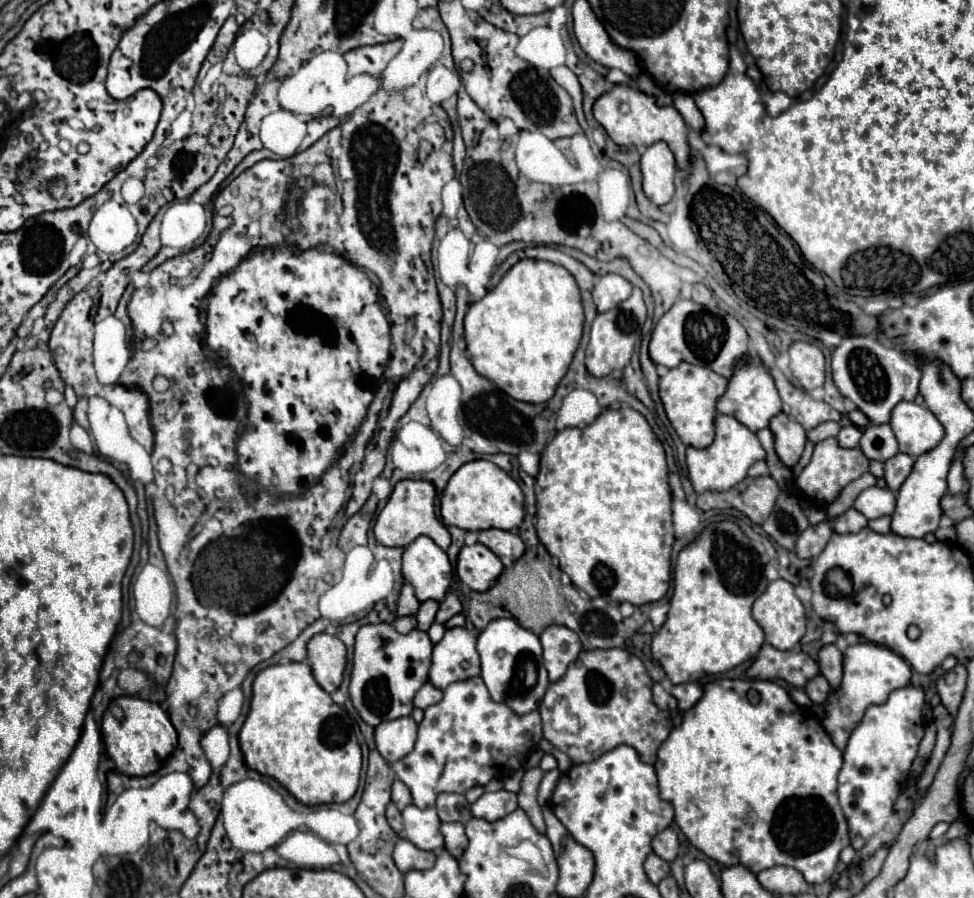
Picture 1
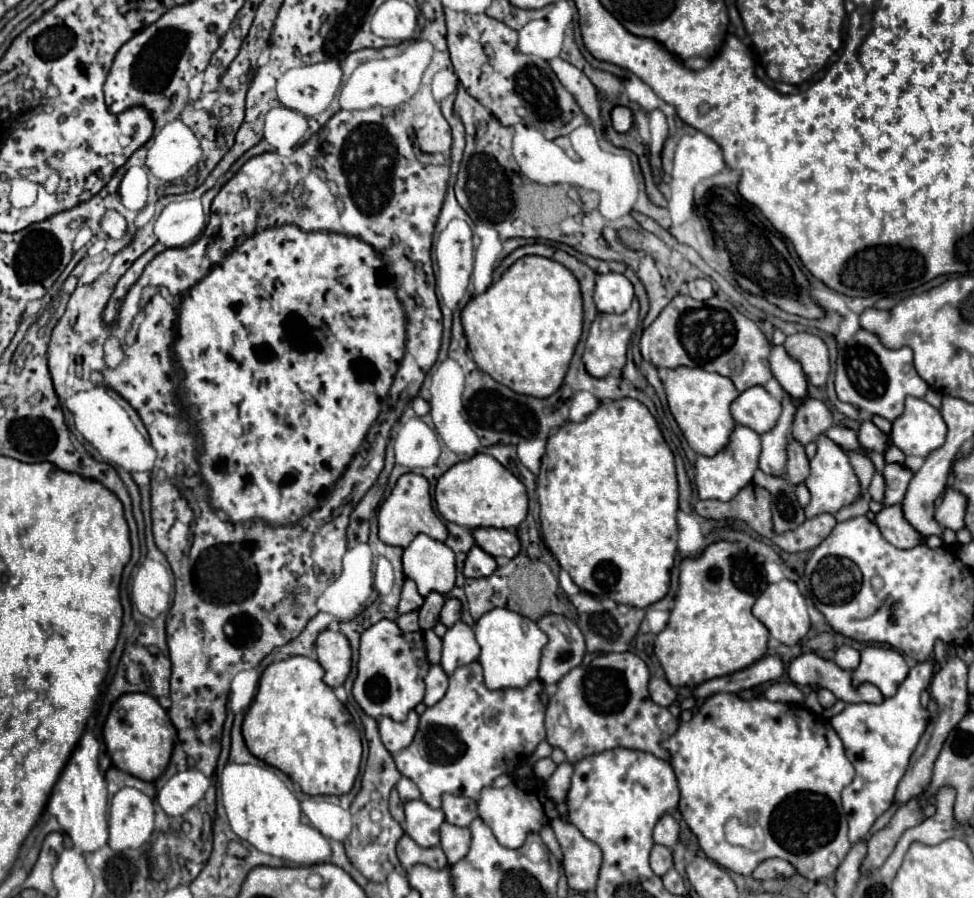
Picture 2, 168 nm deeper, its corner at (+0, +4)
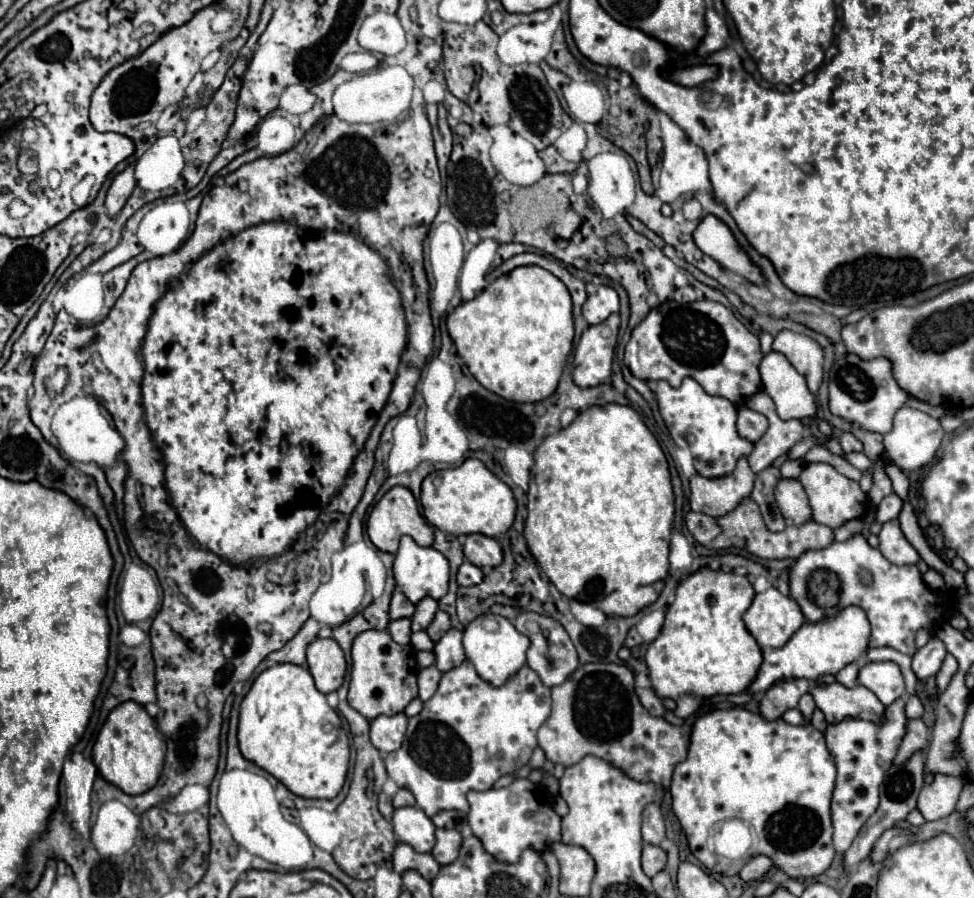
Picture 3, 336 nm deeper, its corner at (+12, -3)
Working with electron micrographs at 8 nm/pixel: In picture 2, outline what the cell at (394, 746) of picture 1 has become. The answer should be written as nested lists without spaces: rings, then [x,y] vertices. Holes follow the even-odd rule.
[[[411,711],[409,717],[401,723],[391,721],[391,717],[381,717],[379,733],[381,733],[381,741],[387,747],[387,751],[399,753],[401,749],[405,749],[413,741],[417,733],[417,725],[419,725],[419,715],[415,711]]]

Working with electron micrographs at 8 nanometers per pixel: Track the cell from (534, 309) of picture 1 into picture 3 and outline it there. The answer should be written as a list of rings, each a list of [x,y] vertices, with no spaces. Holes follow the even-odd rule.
[[[519,266],[515,270],[511,270],[509,274],[497,278],[493,284],[489,284],[477,298],[469,300],[469,302],[463,302],[459,304],[449,316],[447,316],[447,330],[449,330],[449,336],[453,338],[455,346],[457,346],[457,354],[459,358],[467,364],[469,372],[475,376],[475,380],[479,380],[479,384],[483,384],[487,390],[495,392],[497,396],[503,396],[505,400],[513,400],[513,402],[539,402],[539,400],[545,400],[547,396],[551,396],[557,388],[557,382],[561,378],[561,372],[563,372],[563,364],[573,348],[573,314],[571,314],[571,296],[569,296],[569,290],[567,286],[557,278],[553,276],[551,272],[547,272],[545,268],[541,266]]]

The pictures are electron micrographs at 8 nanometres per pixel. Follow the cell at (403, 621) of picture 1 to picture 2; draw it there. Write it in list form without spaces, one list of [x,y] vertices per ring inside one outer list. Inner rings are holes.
[[[417,611],[399,615],[397,625],[399,625],[399,629],[405,631],[405,633],[407,633],[407,631],[421,631],[421,629],[419,629],[419,623],[417,623]]]

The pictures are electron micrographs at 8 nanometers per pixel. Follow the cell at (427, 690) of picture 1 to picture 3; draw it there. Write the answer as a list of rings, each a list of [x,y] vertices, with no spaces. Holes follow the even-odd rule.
[[[429,666],[429,668],[423,668],[417,676],[417,684],[419,684],[419,700],[421,702],[427,702],[437,686],[439,686],[439,680],[441,680],[441,672],[435,668],[435,666]]]

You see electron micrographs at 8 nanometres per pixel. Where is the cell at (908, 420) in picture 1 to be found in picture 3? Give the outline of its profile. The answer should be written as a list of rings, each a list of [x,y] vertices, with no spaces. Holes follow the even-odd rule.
[[[903,406],[903,408],[899,408],[897,414],[895,414],[893,430],[883,436],[883,446],[885,446],[885,454],[887,454],[899,468],[903,468],[905,472],[911,472],[911,470],[921,468],[921,466],[925,466],[927,462],[933,460],[933,456],[935,456],[935,452],[937,452],[943,436],[945,436],[945,432],[943,432],[943,428],[941,428],[941,424],[937,422],[937,418],[931,418],[929,414],[925,414],[925,412],[921,412],[921,410]]]

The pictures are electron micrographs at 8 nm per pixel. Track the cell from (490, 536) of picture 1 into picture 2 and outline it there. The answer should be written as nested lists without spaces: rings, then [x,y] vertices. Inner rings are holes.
[[[479,527],[473,531],[473,537],[475,537],[475,543],[493,557],[499,557],[499,555],[515,557],[521,549],[517,533],[509,531],[509,529]]]

